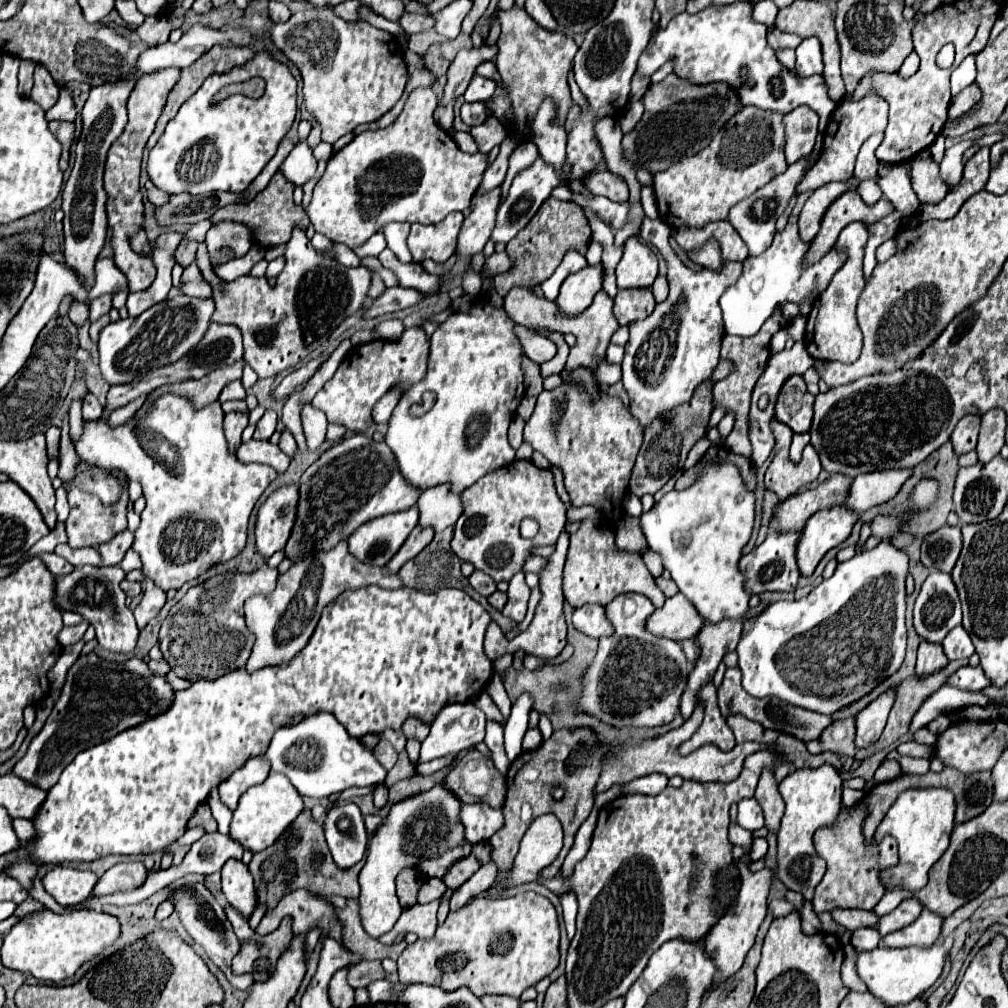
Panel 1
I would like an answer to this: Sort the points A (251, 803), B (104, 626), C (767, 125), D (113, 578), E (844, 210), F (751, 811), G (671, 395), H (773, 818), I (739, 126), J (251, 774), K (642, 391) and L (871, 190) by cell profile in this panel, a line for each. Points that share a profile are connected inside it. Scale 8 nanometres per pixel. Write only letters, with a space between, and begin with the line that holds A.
A
B D
C I
E
F
G K
H
J
L

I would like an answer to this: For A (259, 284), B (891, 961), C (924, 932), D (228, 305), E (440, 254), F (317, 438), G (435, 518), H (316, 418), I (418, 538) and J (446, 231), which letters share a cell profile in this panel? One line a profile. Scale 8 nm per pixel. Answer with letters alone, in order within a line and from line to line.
A D
B
C
E J
F H
G
I

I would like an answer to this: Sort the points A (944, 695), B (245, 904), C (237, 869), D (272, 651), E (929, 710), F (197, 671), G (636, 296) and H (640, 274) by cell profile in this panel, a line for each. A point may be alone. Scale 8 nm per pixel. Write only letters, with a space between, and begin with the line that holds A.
A E
B C
D
F
G
H

